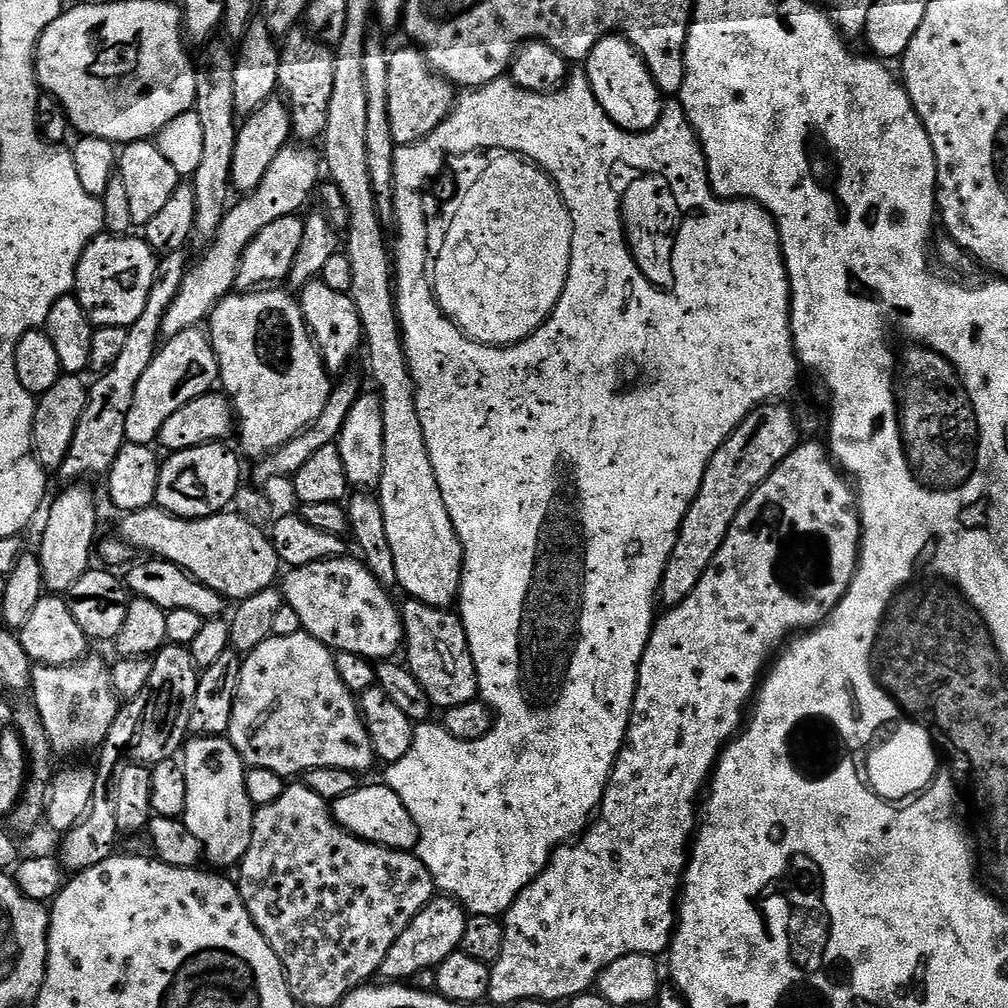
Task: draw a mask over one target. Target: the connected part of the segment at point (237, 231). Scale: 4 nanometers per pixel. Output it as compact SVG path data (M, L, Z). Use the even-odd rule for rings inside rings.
M289 146L281 150L259 187L237 199L229 207L218 234L210 242L209 248L212 249L197 268L195 265L189 271L182 290L178 290L178 298L174 298L170 310L166 310L166 318L162 322L162 333L165 337L177 336L182 334L182 330L203 325L203 320L205 323L216 309L216 303L236 288L240 257L244 255L250 242L254 242L254 238L258 238L258 234L262 234L262 230L266 230L270 222L278 222L278 218L297 215L301 211L299 208L311 198L316 183L318 188L321 183L320 172L322 176L321 153L317 149L315 152L312 149L315 147L312 146L296 147L300 148Z

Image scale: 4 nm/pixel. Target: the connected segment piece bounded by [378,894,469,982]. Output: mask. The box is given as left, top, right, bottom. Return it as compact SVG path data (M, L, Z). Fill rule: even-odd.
M443 894L433 895L430 903L412 919L410 926L398 934L398 942L390 946L386 958L382 958L379 979L384 982L408 982L414 974L418 974L418 970L436 969L459 949L462 934L466 934L468 918L469 913L464 911L459 900Z

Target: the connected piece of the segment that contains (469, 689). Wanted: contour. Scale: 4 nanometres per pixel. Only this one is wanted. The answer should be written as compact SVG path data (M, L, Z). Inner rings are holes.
M408 598L405 601L400 608L400 617L404 622L406 652L408 648L406 666L414 674L418 686L426 690L430 702L440 710L477 699L480 690L478 674L459 615L446 608L426 606L421 600Z

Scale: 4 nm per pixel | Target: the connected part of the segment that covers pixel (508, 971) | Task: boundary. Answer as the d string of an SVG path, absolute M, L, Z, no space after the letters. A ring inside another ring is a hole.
M797 444L795 450L754 490L754 494L742 506L742 510L734 518L730 530L726 534L726 542L722 542L722 550L714 554L714 562L702 574L702 582L690 590L690 594L677 608L667 609L653 623L652 633L648 639L646 650L640 659L640 673L636 679L636 693L632 703L632 720L628 724L628 738L616 765L608 779L601 802L594 819L579 838L561 844L550 862L518 894L518 898L504 913L504 941L502 954L490 965L490 990L488 1000L496 1004L514 1006L519 1000L538 998L553 1002L567 1002L573 996L581 996L599 981L602 970L610 966L610 962L618 962L618 958L626 958L626 954L642 954L653 958L667 953L672 942L672 933L676 930L678 919L678 897L682 891L682 877L690 859L690 845L698 827L698 801L710 780L710 773L715 769L717 760L724 750L724 745L741 731L746 720L746 705L755 697L758 685L769 667L770 661L783 649L789 638L803 633L805 630L817 628L827 620L829 614L842 602L846 590L852 585L856 573L856 563L860 561L860 510L858 493L850 483L849 477L834 463L829 449L820 444Z

